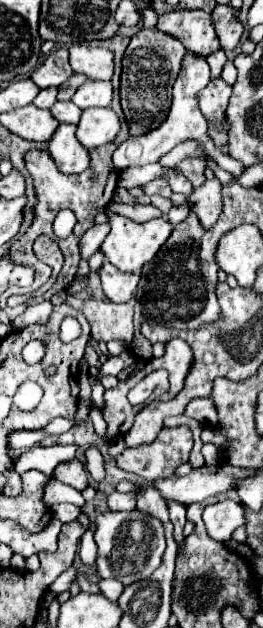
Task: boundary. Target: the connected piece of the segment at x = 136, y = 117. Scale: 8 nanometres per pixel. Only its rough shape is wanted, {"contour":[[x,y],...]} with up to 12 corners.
{"contour":[[143,28],[123,56],[121,106],[131,136],[157,128],[187,54]]}

